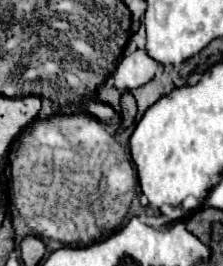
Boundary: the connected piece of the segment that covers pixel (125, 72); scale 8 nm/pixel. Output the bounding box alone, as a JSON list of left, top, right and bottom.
[112,49,160,91]

